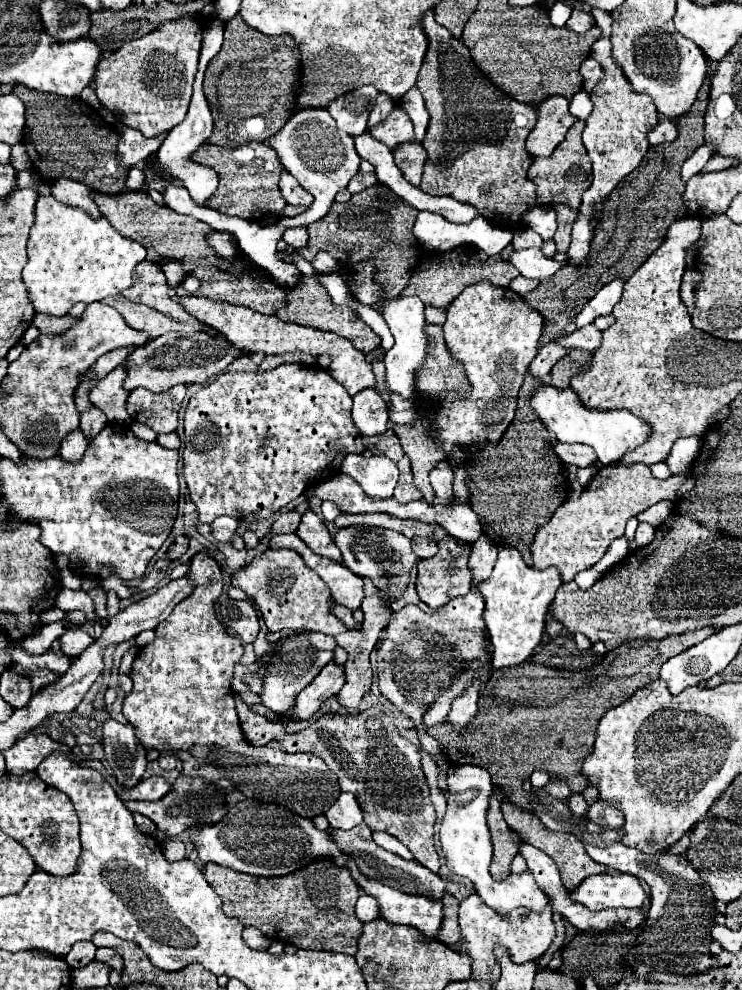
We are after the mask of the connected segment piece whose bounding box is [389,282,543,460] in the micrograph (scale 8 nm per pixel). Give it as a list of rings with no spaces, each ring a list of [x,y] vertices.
[[[485,282],[467,286],[447,308],[443,332],[449,352],[463,362],[473,392],[469,396],[445,394],[441,398],[425,398],[415,394],[411,400],[393,394],[389,422],[411,424],[415,420],[415,406],[437,410],[437,442],[443,444],[447,460],[451,460],[451,450],[455,444],[477,444],[481,448],[487,442],[497,442],[515,416],[517,392],[523,384],[529,362],[537,354],[541,330],[541,314],[525,306],[525,302],[519,298],[519,294],[513,294],[513,290],[497,288]]]

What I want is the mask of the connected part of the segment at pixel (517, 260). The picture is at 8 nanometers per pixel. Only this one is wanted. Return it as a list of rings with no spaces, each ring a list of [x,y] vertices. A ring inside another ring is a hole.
[[[519,250],[519,252],[513,252],[509,262],[526,278],[540,281],[552,277],[562,266],[561,263],[556,262],[553,258],[545,258],[541,250]]]

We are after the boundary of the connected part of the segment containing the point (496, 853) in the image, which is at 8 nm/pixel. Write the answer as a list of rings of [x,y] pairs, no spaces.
[[[495,798],[489,800],[487,808],[487,826],[491,832],[493,842],[493,862],[491,862],[491,876],[493,880],[501,882],[509,876],[509,866],[517,854],[517,842],[513,842],[513,834],[503,820],[501,806]]]

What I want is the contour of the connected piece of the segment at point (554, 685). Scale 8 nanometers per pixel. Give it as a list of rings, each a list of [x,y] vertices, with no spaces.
[[[717,628],[695,630],[667,640],[629,640],[621,644],[617,650],[607,652],[601,658],[601,662],[593,664],[587,670],[557,670],[557,668],[549,668],[533,662],[523,662],[509,668],[497,668],[491,672],[489,682],[479,694],[479,714],[471,722],[469,732],[455,732],[447,722],[441,726],[431,726],[427,728],[427,732],[435,740],[439,740],[441,746],[449,752],[451,764],[483,766],[493,774],[493,782],[499,784],[501,790],[509,794],[509,800],[517,808],[521,808],[523,812],[532,813],[531,797],[523,788],[523,782],[527,782],[535,770],[543,770],[551,778],[561,778],[569,782],[573,792],[583,792],[587,788],[587,782],[585,782],[585,776],[581,776],[581,758],[585,758],[585,754],[593,748],[593,734],[603,714],[609,708],[625,702],[625,698],[629,698],[635,690],[645,688],[651,680],[657,680],[659,668],[671,656],[677,656],[679,652],[695,646],[697,642],[711,636],[713,632],[717,632]]]

